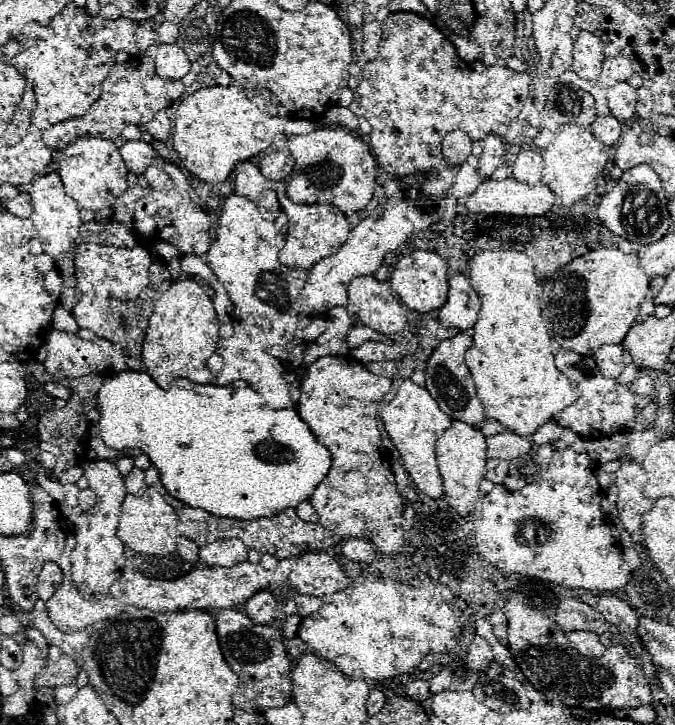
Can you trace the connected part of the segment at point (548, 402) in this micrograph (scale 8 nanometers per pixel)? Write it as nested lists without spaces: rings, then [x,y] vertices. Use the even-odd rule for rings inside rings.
[[[482,251],[470,263],[470,281],[482,299],[478,321],[474,323],[474,345],[466,351],[466,365],[474,377],[476,397],[484,407],[484,415],[502,423],[518,435],[532,437],[544,423],[554,419],[564,407],[576,401],[568,379],[554,367],[554,351],[540,311],[540,287],[534,279],[534,261],[522,251]]]

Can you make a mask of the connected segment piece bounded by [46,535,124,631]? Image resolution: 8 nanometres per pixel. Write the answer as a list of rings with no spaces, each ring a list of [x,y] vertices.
[[[70,535],[68,541],[66,541],[66,547],[64,547],[64,553],[62,553],[60,559],[56,561],[56,565],[62,569],[62,581],[60,581],[60,585],[56,587],[54,595],[46,601],[46,609],[48,609],[48,615],[50,615],[52,623],[54,623],[58,629],[62,629],[62,631],[80,631],[80,629],[84,629],[84,627],[88,627],[88,625],[92,625],[92,623],[96,623],[96,621],[112,619],[112,617],[116,617],[116,615],[124,609],[124,605],[122,605],[116,597],[112,597],[112,595],[84,597],[84,595],[76,589],[76,585],[74,585],[74,581],[72,581],[72,577],[70,577],[70,557],[72,557],[72,549],[74,549],[74,547],[76,547],[76,537]]]

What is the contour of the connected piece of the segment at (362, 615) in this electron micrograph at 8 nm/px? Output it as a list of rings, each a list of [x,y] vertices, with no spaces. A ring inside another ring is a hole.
[[[386,579],[386,581],[374,581],[374,583],[360,583],[360,585],[350,585],[338,593],[334,593],[330,597],[330,603],[326,603],[318,613],[306,617],[302,621],[302,627],[298,631],[298,637],[308,643],[324,661],[328,661],[332,667],[336,667],[340,673],[348,675],[348,677],[354,677],[354,679],[370,679],[370,681],[378,681],[378,679],[386,679],[386,677],[396,677],[396,675],[404,675],[404,673],[410,673],[426,655],[430,653],[448,653],[458,644],[458,637],[460,637],[460,627],[456,625],[456,615],[452,606],[442,601],[436,593],[424,589],[422,585],[418,587],[410,587],[410,585],[404,585],[404,583],[398,583],[398,581],[392,581],[392,579]]]

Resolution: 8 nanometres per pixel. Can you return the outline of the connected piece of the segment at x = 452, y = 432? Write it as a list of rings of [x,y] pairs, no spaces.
[[[456,421],[440,439],[438,439],[438,469],[444,479],[444,491],[452,499],[448,505],[462,517],[470,515],[478,503],[480,491],[478,485],[486,477],[486,441],[478,429]]]

